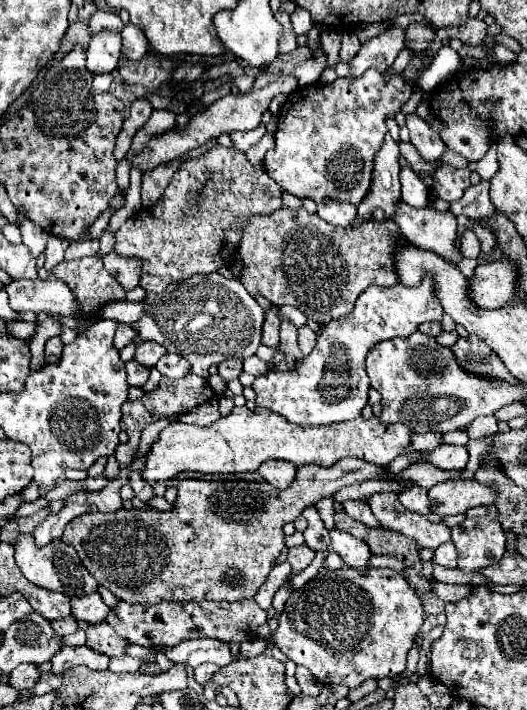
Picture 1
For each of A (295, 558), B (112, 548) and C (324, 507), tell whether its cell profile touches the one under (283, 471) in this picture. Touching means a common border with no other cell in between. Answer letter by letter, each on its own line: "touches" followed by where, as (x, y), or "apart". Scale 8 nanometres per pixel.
A: apart
B: touches (278, 487)
C: apart

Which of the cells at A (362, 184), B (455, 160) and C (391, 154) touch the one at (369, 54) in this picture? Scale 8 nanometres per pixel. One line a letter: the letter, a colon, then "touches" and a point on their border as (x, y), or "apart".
A: touches (366, 71)
B: apart
C: apart

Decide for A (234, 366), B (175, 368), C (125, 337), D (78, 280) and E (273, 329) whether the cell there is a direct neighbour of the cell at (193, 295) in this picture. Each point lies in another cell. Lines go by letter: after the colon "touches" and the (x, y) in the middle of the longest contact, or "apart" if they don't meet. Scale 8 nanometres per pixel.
A: touches (231, 357)
B: touches (183, 357)
C: touches (132, 328)
D: touches (105, 304)
E: touches (262, 326)

